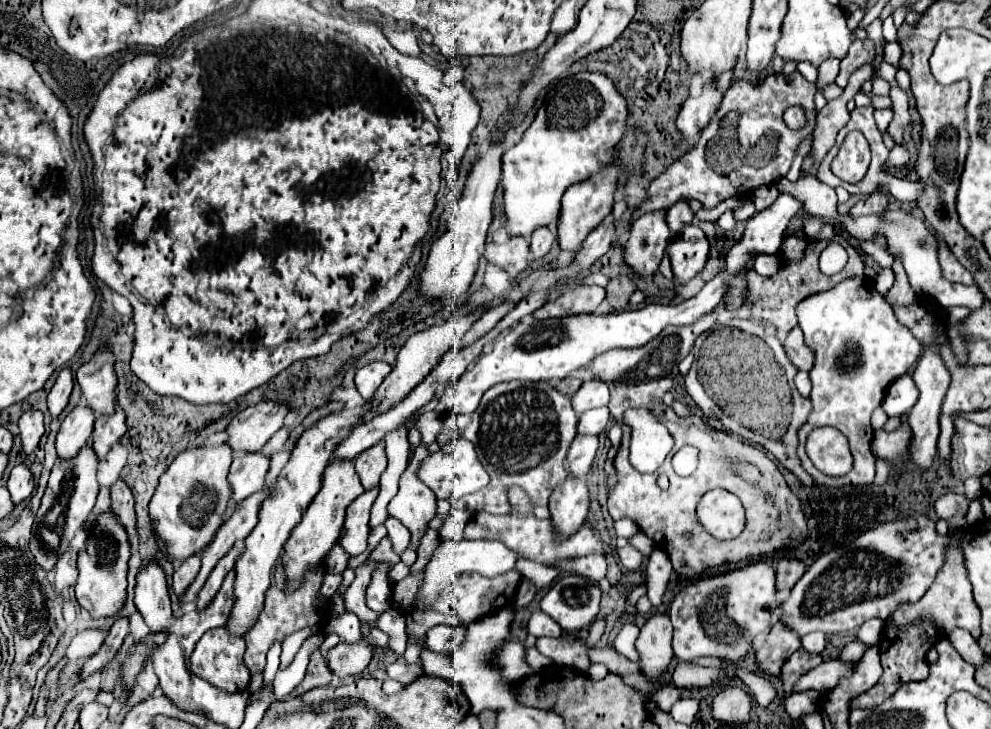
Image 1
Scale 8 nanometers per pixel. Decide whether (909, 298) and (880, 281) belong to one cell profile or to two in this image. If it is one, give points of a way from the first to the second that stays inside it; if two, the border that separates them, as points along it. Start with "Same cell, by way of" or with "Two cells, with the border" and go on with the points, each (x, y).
Two cells, with the border (884, 295), (886, 295), (886, 293), (892, 288), (892, 285), (894, 284), (894, 272), (891, 266)

